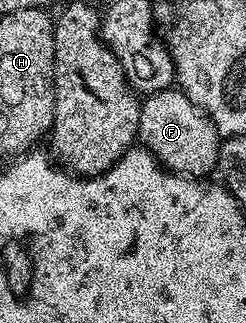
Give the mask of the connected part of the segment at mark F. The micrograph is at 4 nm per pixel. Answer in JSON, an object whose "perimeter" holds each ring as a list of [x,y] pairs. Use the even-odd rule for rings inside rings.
{"perimeter":[[[176,86],[150,92],[141,100],[137,134],[140,143],[156,156],[157,163],[171,172],[205,178],[216,169],[223,137],[205,111]]]}

